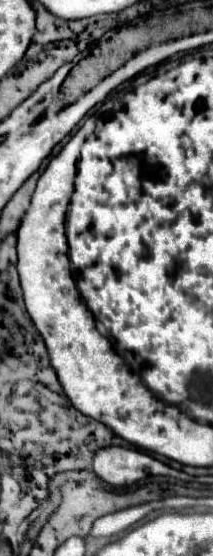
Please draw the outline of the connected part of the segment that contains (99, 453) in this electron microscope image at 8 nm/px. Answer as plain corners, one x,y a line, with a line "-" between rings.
108,446
96,450
92,468
102,480
106,480
112,486
128,486
132,482
142,480
144,474
176,476
176,470
168,464
140,450
122,446

